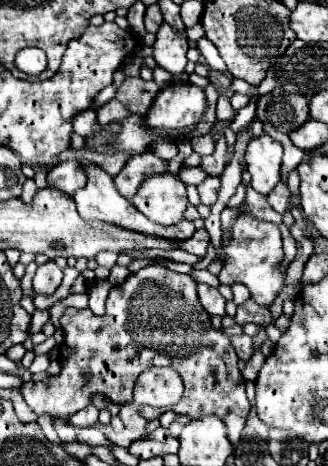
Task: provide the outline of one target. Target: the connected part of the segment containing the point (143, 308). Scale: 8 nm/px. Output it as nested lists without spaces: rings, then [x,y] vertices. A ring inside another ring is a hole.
[[[148,265],[110,291],[106,299],[106,313],[102,317],[94,315],[90,309],[80,311],[74,307],[66,307],[64,315],[60,317],[60,327],[64,331],[64,343],[60,347],[60,377],[48,379],[46,383],[28,381],[20,389],[26,403],[36,415],[50,415],[52,421],[60,419],[62,423],[68,423],[68,417],[90,405],[92,395],[96,393],[108,397],[112,403],[118,405],[130,403],[134,383],[142,371],[146,371],[148,367],[174,365],[178,367],[178,373],[184,381],[184,395],[176,405],[168,409],[172,409],[174,413],[188,415],[192,419],[198,419],[200,415],[208,413],[218,415],[226,423],[226,431],[234,447],[240,443],[240,433],[250,413],[250,403],[244,391],[244,377],[238,369],[238,357],[234,355],[228,337],[222,335],[222,331],[214,331],[210,327],[210,317],[206,315],[206,311],[202,311],[202,305],[198,303],[196,281],[190,275],[174,273],[162,265]],[[82,369],[90,369],[92,377],[82,379]]]

